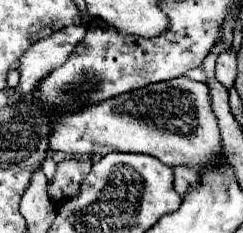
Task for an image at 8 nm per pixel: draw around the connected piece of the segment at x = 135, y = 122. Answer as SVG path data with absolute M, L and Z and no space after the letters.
M174 78L148 84L146 88L118 94L106 102L82 106L78 110L46 108L42 102L34 102L32 96L16 98L16 104L28 100L46 116L50 124L50 150L100 156L108 152L150 154L172 168L190 166L198 176L226 160L216 116L208 102L208 86L204 82Z

